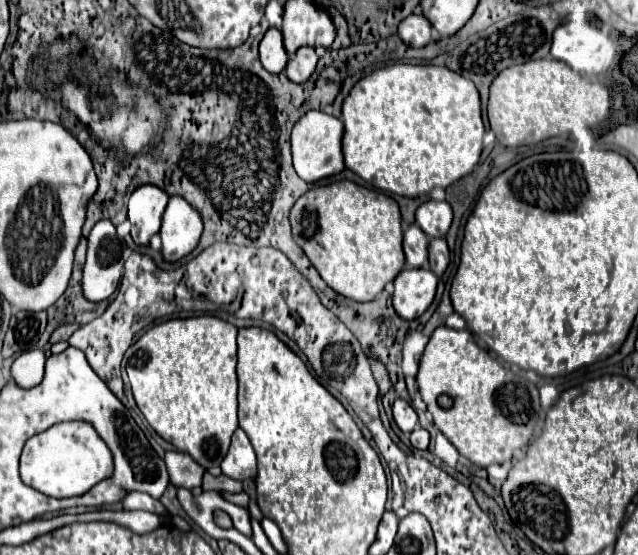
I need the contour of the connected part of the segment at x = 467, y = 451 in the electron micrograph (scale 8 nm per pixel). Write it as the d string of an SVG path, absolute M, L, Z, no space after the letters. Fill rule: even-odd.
M436 328L422 354L416 380L438 430L464 458L482 468L512 460L514 450L530 442L542 414L538 388L490 358L488 352L478 348L468 330ZM440 394L448 394L454 400L450 410L442 410L436 404Z

